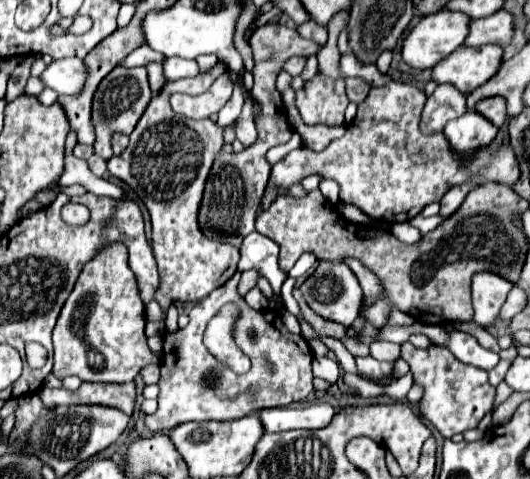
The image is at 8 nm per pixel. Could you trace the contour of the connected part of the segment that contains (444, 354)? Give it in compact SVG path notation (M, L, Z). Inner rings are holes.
M402 343L402 359L410 363L414 381L424 387L420 401L420 413L432 421L432 425L448 439L466 429L474 429L486 413L494 409L496 389L488 383L488 373L460 363L448 349L432 345L428 349L416 349L410 343Z

